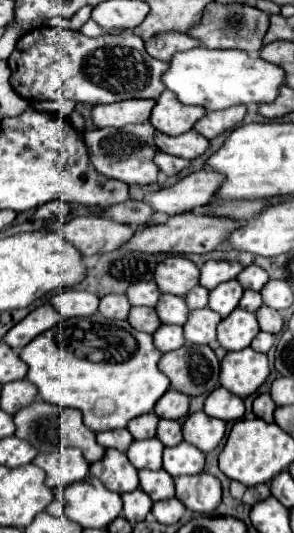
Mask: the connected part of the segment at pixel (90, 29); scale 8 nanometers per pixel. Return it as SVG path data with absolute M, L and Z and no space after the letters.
M90 19L90 21L86 21L84 25L82 25L82 29L80 29L84 35L88 35L88 37L100 37L100 35L106 35L106 33L122 33L122 31L126 31L126 29L112 29L112 31L104 31L104 29L100 29L98 25L94 25L94 21Z

